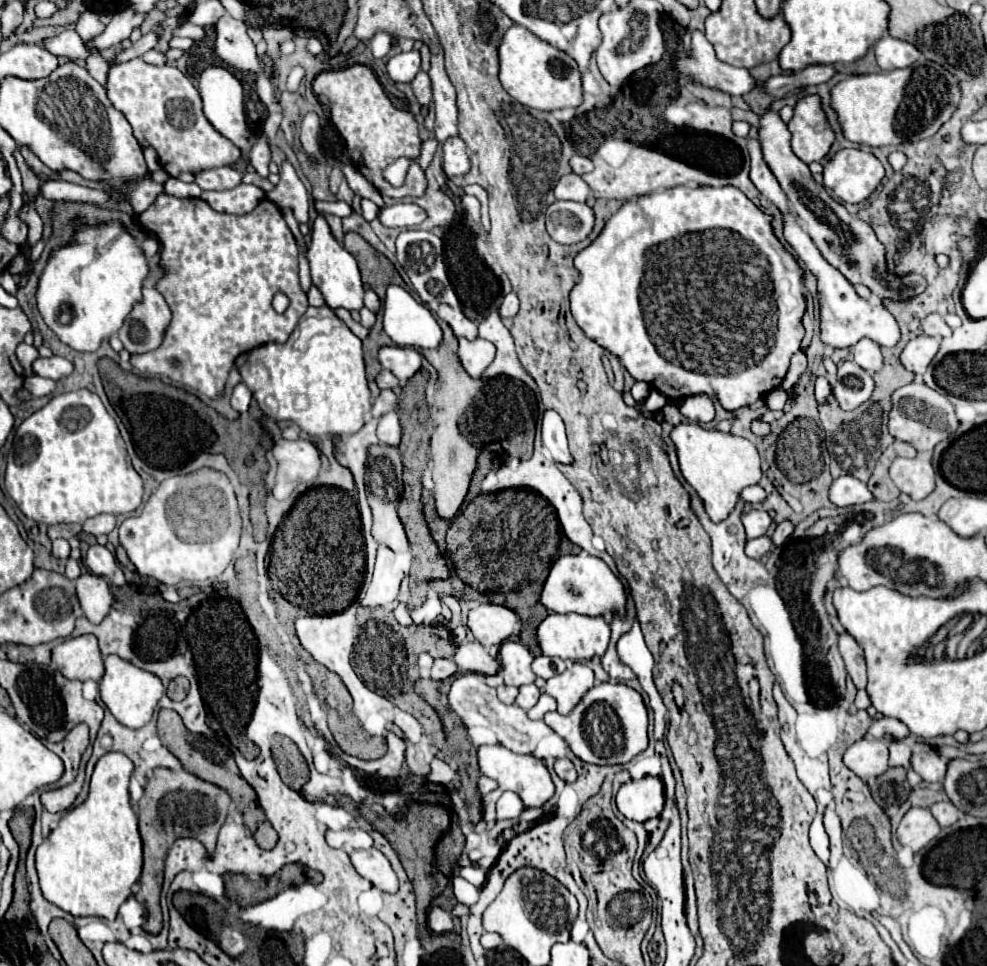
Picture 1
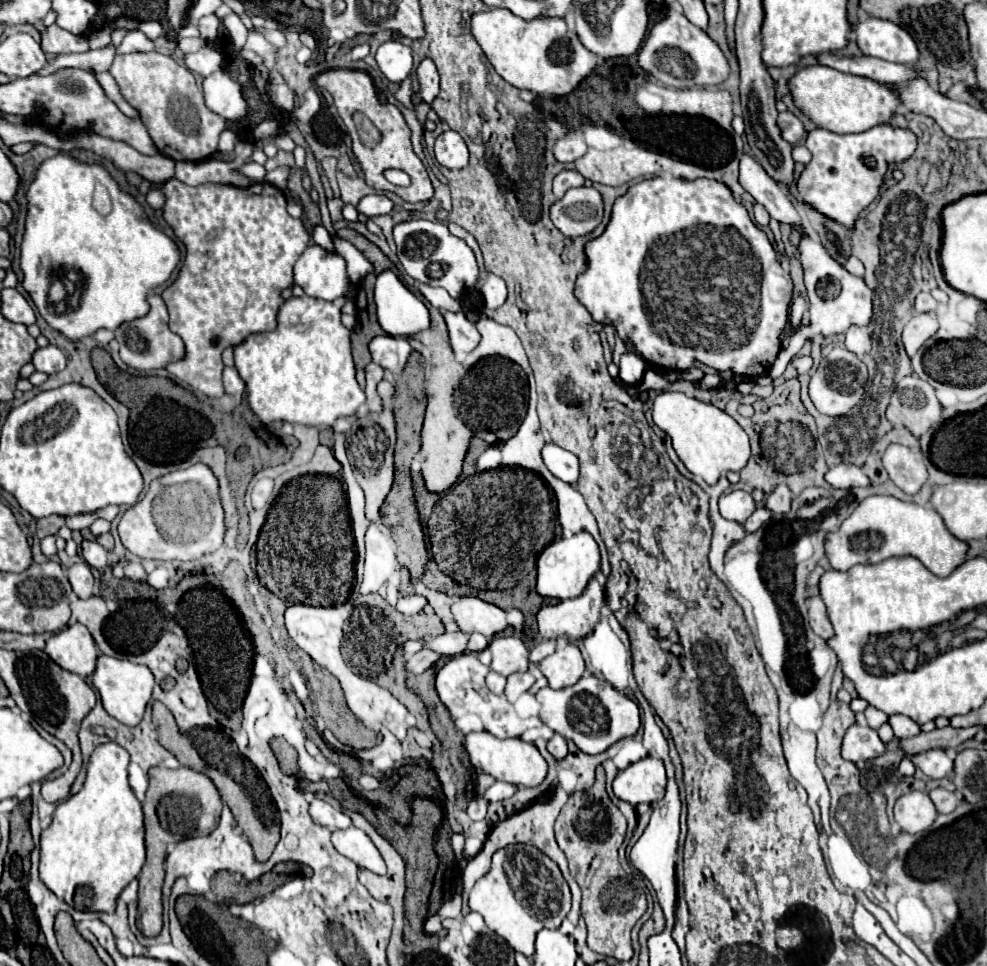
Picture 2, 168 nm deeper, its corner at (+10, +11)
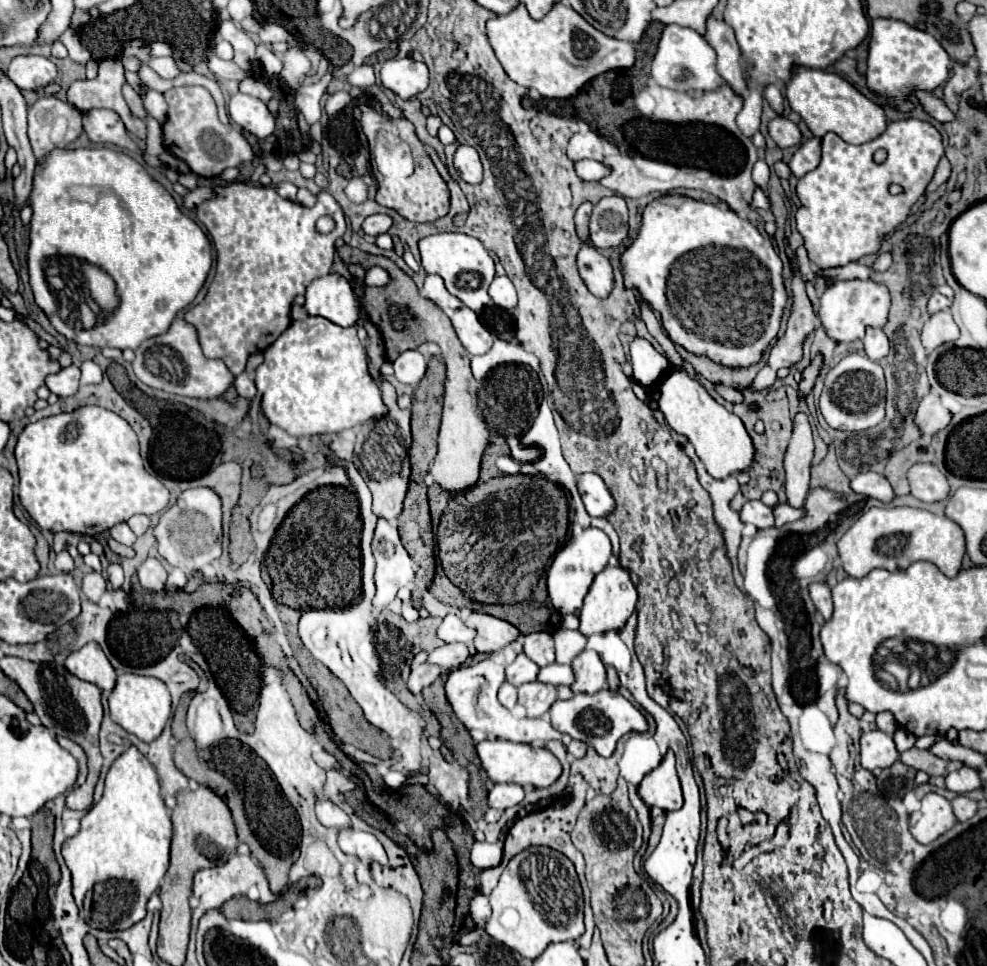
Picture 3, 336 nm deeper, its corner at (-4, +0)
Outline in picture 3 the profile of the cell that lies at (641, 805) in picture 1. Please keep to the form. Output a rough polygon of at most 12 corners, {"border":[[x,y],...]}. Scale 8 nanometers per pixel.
{"border":[[674,753],[638,785],[648,807],[682,807]]}

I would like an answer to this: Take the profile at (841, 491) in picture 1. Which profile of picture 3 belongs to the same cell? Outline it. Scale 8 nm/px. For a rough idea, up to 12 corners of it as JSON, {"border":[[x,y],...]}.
{"border":[[862,471],[852,481],[854,493],[892,501],[894,491],[884,475]]}

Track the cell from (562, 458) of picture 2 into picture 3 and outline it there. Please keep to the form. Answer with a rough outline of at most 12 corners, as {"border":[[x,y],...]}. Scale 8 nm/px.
{"border":[[576,475],[584,507],[592,517],[606,517],[614,499],[602,477]]}

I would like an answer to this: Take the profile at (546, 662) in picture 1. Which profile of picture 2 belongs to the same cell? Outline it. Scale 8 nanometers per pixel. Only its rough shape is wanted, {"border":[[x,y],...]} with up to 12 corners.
{"border":[[542,640],[530,650],[530,662],[538,664],[556,650],[556,640]]}

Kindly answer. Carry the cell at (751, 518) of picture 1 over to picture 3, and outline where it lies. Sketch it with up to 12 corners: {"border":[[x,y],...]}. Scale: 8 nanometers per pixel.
{"border":[[748,501],[740,521],[758,529],[774,527],[772,509],[762,501]]}

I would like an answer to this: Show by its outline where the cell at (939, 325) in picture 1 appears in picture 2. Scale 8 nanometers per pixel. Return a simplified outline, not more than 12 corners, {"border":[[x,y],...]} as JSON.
{"border":[[930,292],[916,296],[916,312],[934,312],[938,302]]}

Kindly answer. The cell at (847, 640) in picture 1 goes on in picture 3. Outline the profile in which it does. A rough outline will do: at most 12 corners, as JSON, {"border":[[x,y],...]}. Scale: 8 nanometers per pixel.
{"border":[[824,583],[810,585],[810,597],[822,617],[832,615],[830,589]]}

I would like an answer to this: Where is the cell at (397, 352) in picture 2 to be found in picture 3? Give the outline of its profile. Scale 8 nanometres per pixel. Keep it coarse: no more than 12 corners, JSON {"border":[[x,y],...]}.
{"border":[[418,351],[400,353],[394,365],[396,379],[418,385],[426,359]]}

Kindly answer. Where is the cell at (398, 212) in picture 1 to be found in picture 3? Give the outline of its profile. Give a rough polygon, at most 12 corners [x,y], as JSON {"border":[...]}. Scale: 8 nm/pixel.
{"border":[[384,213],[370,215],[362,229],[376,237],[392,227],[392,217]]}

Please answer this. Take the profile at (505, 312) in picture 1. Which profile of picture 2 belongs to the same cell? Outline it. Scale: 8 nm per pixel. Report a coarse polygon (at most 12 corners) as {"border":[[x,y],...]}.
{"border":[[486,274],[480,292],[486,308],[498,308],[506,300],[506,282]]}

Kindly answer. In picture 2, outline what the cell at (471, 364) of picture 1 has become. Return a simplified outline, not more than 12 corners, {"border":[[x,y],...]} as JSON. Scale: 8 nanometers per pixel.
{"border":[[444,312],[458,356],[478,346],[480,334],[462,312]]}

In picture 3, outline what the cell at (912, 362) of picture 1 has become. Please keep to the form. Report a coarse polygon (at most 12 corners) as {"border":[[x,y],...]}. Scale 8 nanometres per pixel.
{"border":[[950,309],[934,313],[922,329],[922,345],[934,351],[958,339]]}

